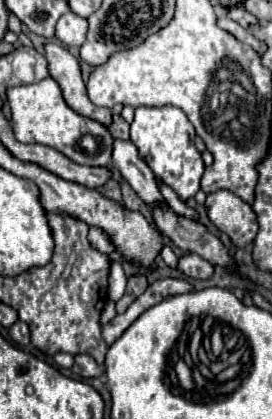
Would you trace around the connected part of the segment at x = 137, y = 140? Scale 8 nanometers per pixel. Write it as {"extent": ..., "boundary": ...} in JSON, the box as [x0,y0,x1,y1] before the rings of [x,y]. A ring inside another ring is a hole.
{"extent":[130,107,204,201],"boundary":[[[136,107],[134,121],[130,125],[130,141],[136,145],[140,157],[148,163],[154,175],[168,183],[182,201],[196,195],[200,189],[200,177],[204,173],[204,161],[194,147],[194,125],[186,113],[178,107]]]}

